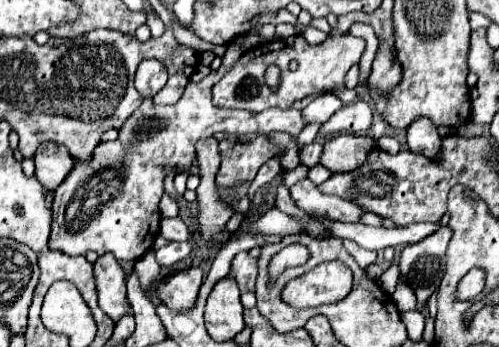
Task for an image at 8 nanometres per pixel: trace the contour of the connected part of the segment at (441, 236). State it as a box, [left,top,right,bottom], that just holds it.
[401,226,453,308]

